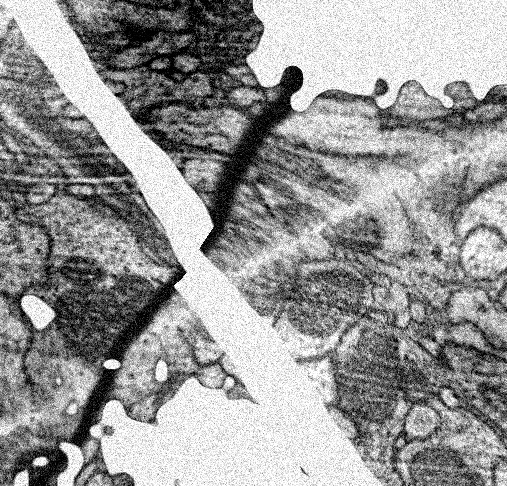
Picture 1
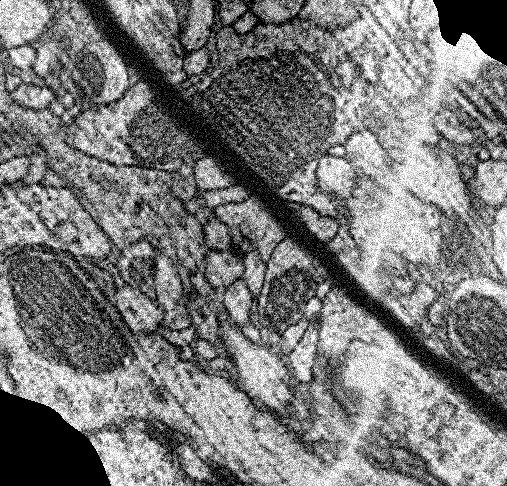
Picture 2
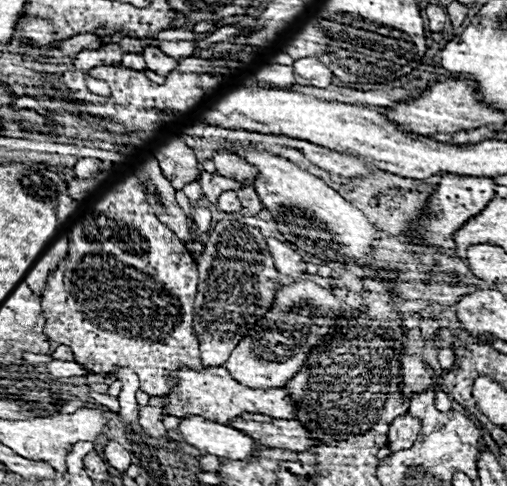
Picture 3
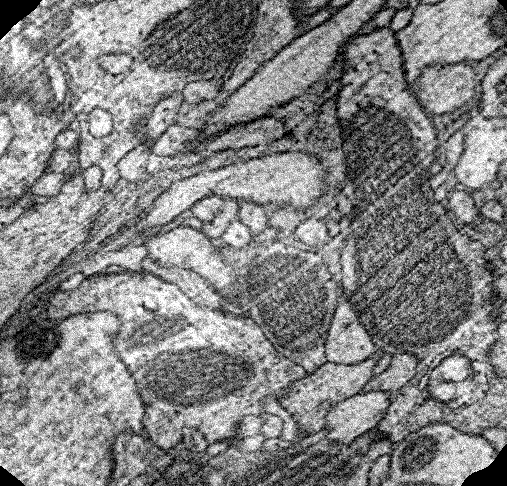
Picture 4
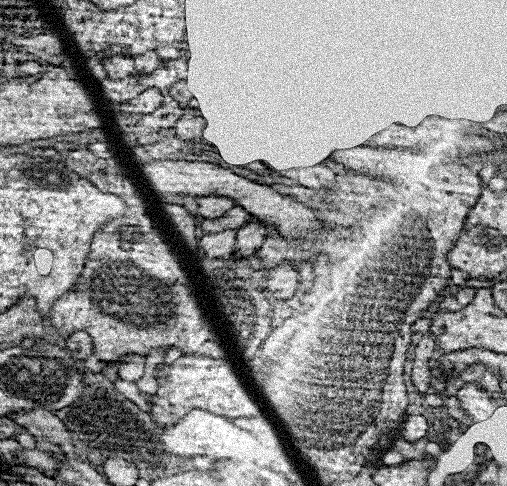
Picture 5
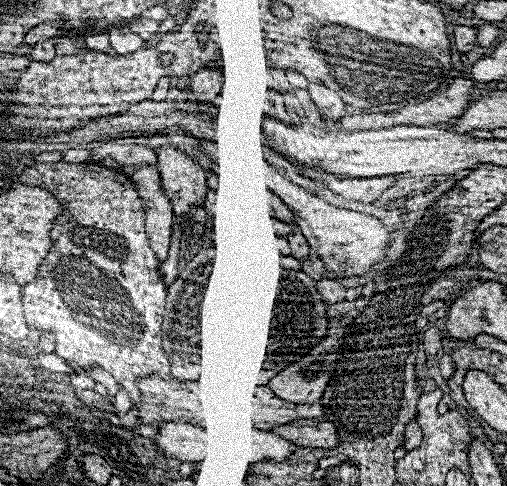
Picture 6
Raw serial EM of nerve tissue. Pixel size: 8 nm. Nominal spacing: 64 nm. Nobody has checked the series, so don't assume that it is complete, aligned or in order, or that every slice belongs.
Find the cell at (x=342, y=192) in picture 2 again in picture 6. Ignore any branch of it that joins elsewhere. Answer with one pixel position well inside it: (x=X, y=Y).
(x=302, y=383)

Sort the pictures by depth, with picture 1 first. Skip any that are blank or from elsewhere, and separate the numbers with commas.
1, 3, 6, 4, 5, 2

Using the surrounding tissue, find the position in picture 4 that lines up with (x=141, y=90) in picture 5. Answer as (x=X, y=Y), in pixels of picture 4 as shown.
(x=80, y=183)

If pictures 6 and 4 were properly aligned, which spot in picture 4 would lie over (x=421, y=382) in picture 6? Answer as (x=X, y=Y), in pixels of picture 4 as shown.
(x=472, y=241)

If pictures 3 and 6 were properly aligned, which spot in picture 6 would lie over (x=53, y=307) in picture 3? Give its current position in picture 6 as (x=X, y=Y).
(x=35, y=291)

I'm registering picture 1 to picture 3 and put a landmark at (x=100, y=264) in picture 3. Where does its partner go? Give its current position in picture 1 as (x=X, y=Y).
(x=89, y=295)

